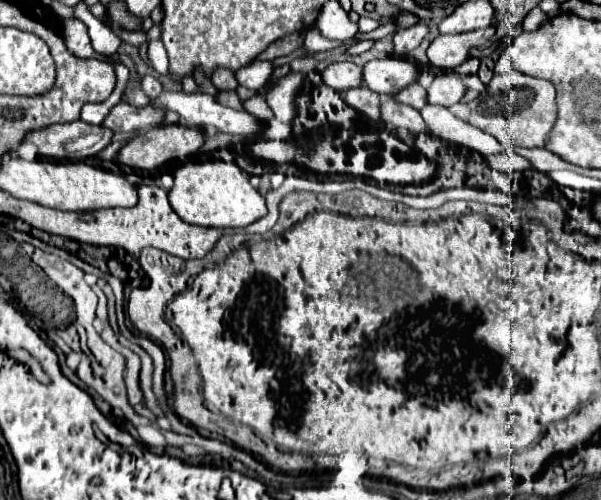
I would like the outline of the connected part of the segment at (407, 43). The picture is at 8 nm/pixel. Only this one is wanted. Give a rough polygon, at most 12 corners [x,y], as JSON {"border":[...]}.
{"border":[[415,24],[397,30],[393,46],[397,56],[409,54],[425,38],[429,28]]}

